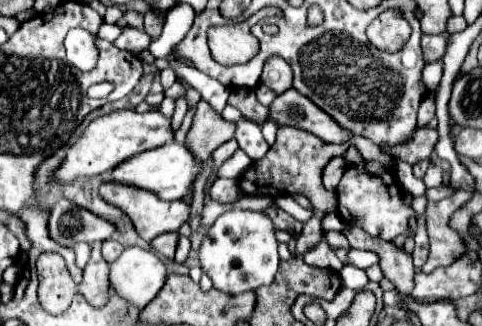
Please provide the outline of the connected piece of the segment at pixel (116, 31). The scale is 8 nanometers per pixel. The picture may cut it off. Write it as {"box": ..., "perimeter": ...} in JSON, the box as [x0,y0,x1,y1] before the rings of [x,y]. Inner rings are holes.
{"box":[98,22,128,42],"perimeter":[[[104,22],[104,26],[100,26],[100,30],[98,30],[98,36],[100,36],[102,40],[114,42],[114,40],[124,32],[124,28],[128,28],[128,26],[126,26],[126,24],[106,24],[106,22]]]}

